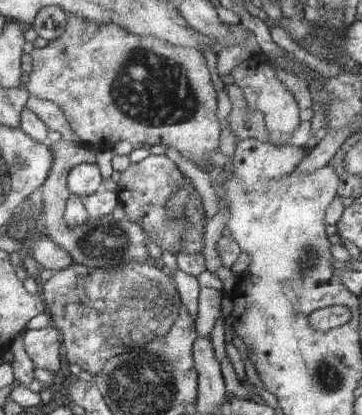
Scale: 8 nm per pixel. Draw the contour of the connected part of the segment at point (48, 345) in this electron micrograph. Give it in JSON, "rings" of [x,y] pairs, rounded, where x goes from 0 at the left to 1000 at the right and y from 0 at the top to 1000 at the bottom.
{"rings":[[[144,783],[122,793],[75,793],[66,802],[64,829],[83,865],[116,889],[152,906],[171,880],[171,802]]]}

